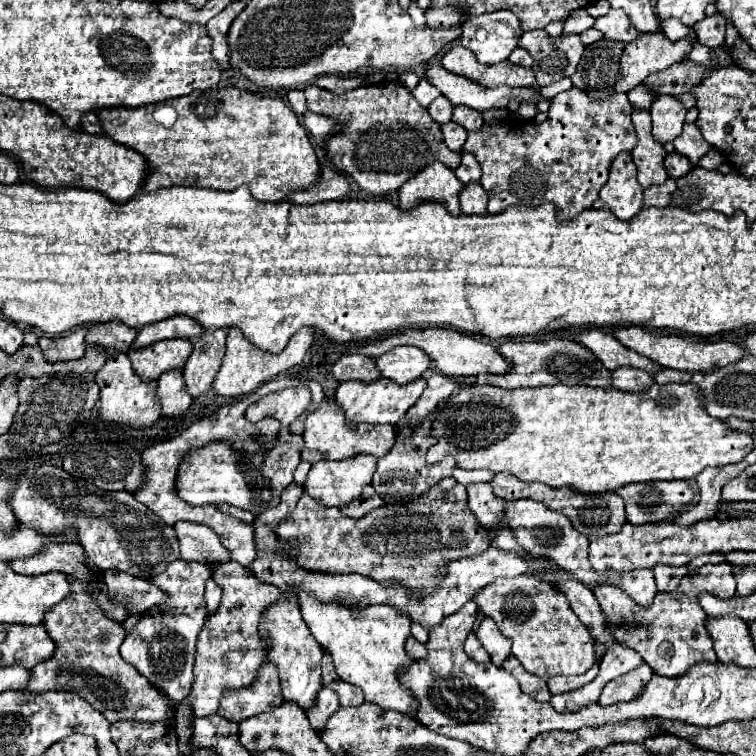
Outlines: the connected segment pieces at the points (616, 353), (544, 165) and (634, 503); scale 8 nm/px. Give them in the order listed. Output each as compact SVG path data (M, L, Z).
M588 331L578 335L576 341L588 347L610 371L616 371L616 367L636 367L636 369L648 371L650 375L656 375L658 371L662 371L660 365L654 365L650 359L626 349L612 335L604 335L600 331Z
M572 87L550 101L548 119L540 125L526 127L524 133L510 129L508 125L484 125L476 133L468 133L464 143L464 151L470 151L480 167L482 179L480 185L488 191L488 213L502 213L512 205L544 205L552 203L556 207L556 215L560 221L574 219L580 211L590 209L598 199L600 187L606 183L610 165L616 155L624 151L632 151L636 147L636 131L632 127L632 105L626 93L616 93L612 99L596 101L590 99L578 87Z
M686 481L632 483L616 493L624 499L628 521L634 525L674 521L678 511L694 503L694 491Z

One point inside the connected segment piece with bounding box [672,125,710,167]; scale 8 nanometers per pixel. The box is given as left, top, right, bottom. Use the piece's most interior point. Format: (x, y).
(690, 143)

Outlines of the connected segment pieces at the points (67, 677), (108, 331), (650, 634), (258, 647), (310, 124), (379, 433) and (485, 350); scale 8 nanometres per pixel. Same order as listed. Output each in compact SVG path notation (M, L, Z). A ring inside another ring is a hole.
M70 575L72 581L72 595L70 599L60 601L54 609L50 609L44 617L44 625L48 627L50 637L56 643L56 653L52 655L52 659L36 665L32 669L32 677L28 683L28 691L30 693L42 693L42 691L54 691L54 689L62 689L62 691L74 691L80 697L88 699L88 703L98 709L110 723L116 721L140 721L140 723L156 723L156 721L164 721L170 723L172 717L172 701L168 701L168 695L164 695L160 689L152 687L148 683L148 679L144 679L132 665L124 663L118 649L126 637L124 627L114 623L112 619L108 619L100 607L92 601L92 597L88 595L88 591L84 591L82 581L74 579Z
M100 323L90 327L86 343L102 347L106 353L126 353L136 337L136 329L126 327L124 323Z
M728 563L720 565L704 565L696 571L684 575L682 589L670 593L658 593L650 609L638 607L628 595L624 595L618 587L596 587L594 595L608 617L608 623L614 627L612 631L620 639L620 645L636 649L642 659L652 667L656 675L664 677L680 677L692 665L698 663L716 663L716 653L712 645L712 637L708 637L706 621L708 615L698 603L700 593L716 593L718 599L730 599L736 593L736 581L732 577L732 569Z
M230 561L214 567L212 579L222 587L222 601L214 615L210 615L198 635L194 685L188 695L192 709L198 717L214 715L220 707L220 699L226 691L238 691L250 687L260 667L268 661L268 649L260 637L260 619L268 605L276 603L282 591L276 585L258 581L248 567L240 567Z
M312 111L304 113L304 127L314 135L314 139L318 141L318 145L324 145L326 135L330 135L332 131L336 131L336 125L330 119L326 119L322 115L316 115Z
M324 399L322 405L308 415L304 429L304 449L302 461L318 463L318 461L344 461L354 459L360 453L370 453L380 459L388 449L396 443L396 427L394 425L372 425L372 423L350 423L344 413L332 403L332 399Z
M408 329L404 333L396 333L396 335L390 335L390 337L376 339L370 345L352 347L348 351L362 353L362 355L368 355L368 357L378 357L380 353L386 353L392 347L398 347L398 345L414 345L414 347L420 347L424 353L430 355L430 359L434 361L434 367L440 369L440 373L442 375L448 375L448 377L480 375L480 373L500 375L500 373L508 373L512 369L512 365L508 365L508 359L504 359L502 355L498 355L498 349L494 345L476 341L474 337L470 337L466 333L460 333L456 329Z

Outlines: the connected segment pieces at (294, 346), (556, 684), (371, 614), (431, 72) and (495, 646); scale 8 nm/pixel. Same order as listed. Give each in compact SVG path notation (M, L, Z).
M232 327L228 329L228 339L226 339L226 357L224 363L216 375L216 381L212 385L216 395L222 397L240 397L240 395L248 395L252 391L256 391L262 383L272 381L274 377L278 377L280 373L290 371L294 365L298 365L304 359L304 353L308 351L308 347L312 345L312 329L300 329L288 343L288 347L280 353L280 355L270 355L260 351L258 347L254 347L252 343L248 343L242 335L240 329Z
M598 665L592 667L592 671L576 676L554 676L548 679L548 689L552 695L560 695L560 693L570 693L574 689L580 689L582 685L590 683L596 677Z
M300 593L300 611L316 641L332 653L336 673L344 681L358 685L364 691L366 701L416 719L416 707L420 707L420 703L404 689L398 675L398 671L406 671L410 663L416 661L406 653L406 641L410 637L408 615L384 605L354 613L338 603L320 603L312 593Z
M442 65L428 67L426 75L428 81L454 105L468 105L478 111L508 107L512 99L518 99L520 103L536 103L540 99L534 87L480 87L470 79L448 73Z
M486 617L480 623L480 627L476 629L476 637L484 645L484 649L490 653L490 659L492 659L492 663L496 663L496 667L500 667L504 663L504 659L510 655L512 641L500 633L500 629L496 627L496 623L490 617Z

